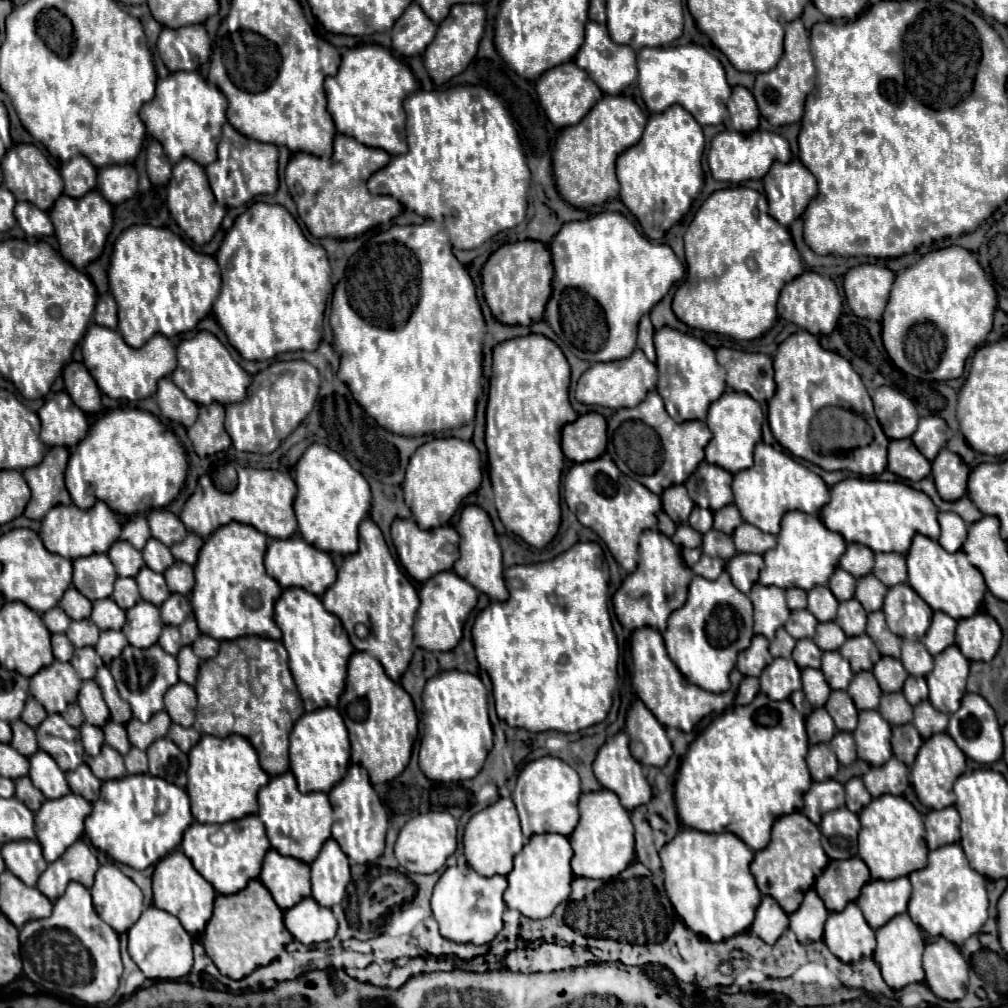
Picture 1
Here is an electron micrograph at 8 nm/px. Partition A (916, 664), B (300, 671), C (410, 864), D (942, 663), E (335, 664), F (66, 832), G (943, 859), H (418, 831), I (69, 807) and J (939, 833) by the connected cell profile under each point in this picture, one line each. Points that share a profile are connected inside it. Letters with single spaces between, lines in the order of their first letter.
A
B E
C H
D
F I
G
J

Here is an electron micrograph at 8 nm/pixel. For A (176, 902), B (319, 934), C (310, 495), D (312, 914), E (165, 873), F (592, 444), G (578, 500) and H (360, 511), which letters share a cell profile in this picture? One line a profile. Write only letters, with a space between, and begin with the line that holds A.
A E
B D
C H
F
G

